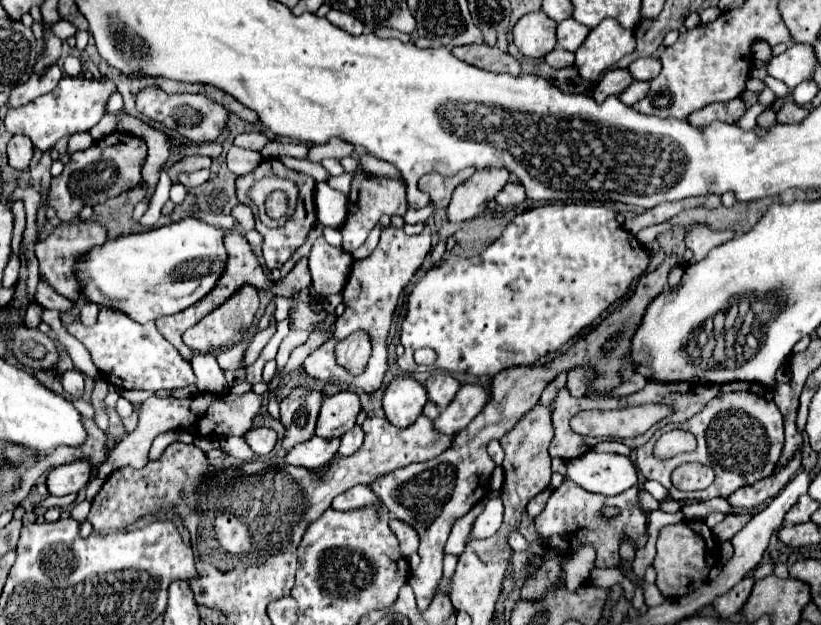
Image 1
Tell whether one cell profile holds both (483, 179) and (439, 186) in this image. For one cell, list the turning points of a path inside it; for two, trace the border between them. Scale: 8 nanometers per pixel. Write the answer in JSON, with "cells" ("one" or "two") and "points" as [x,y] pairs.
{"cells":"two","points":[[445,209],[450,203],[454,190],[466,182],[466,180],[469,180],[476,170]]}

